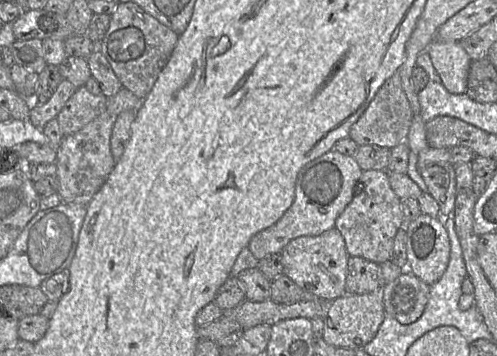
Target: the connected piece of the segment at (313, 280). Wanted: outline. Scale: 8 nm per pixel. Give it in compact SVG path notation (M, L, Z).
M333 227L317 236L301 236L290 241L281 251L283 274L303 291L331 302L345 293L349 254L343 236Z

